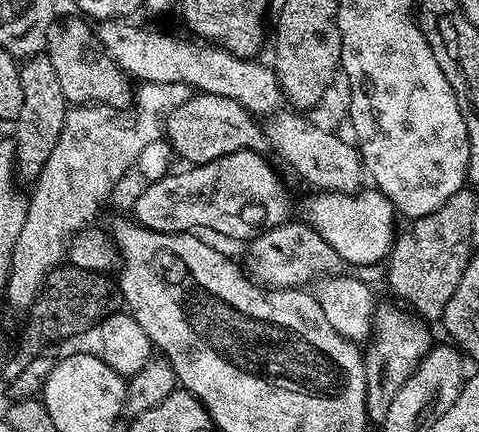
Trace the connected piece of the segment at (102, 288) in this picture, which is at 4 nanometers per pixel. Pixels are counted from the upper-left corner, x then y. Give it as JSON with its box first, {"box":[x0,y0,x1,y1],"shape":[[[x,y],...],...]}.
{"box":[39,264,122,344],"shape":[[[61,264],[55,270],[51,270],[39,293],[39,297],[42,299],[42,308],[46,312],[46,333],[49,344],[58,344],[58,342],[66,341],[67,338],[76,338],[79,334],[86,333],[91,326],[92,329],[99,327],[109,314],[119,311],[122,306],[119,289],[114,288],[113,283],[111,286],[107,277],[86,272],[83,265],[80,264],[68,265]]]}

